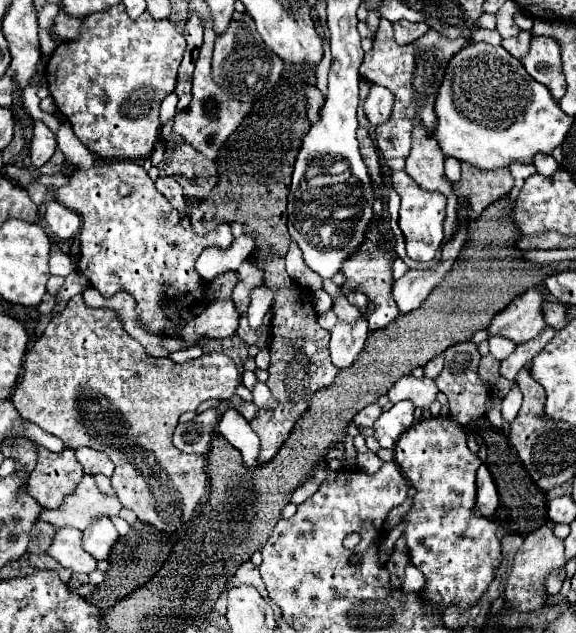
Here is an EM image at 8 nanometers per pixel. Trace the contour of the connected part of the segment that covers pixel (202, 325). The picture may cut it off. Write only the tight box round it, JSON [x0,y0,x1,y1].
[181,300,239,344]

